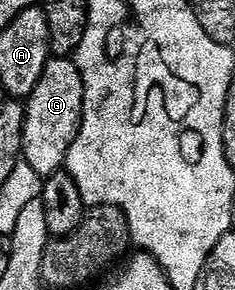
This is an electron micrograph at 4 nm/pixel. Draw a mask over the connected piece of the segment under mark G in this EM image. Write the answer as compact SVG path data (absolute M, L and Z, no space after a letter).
M66 56L51 57L25 109L22 160L40 177L50 177L65 165L67 150L82 122L83 80L73 60Z

